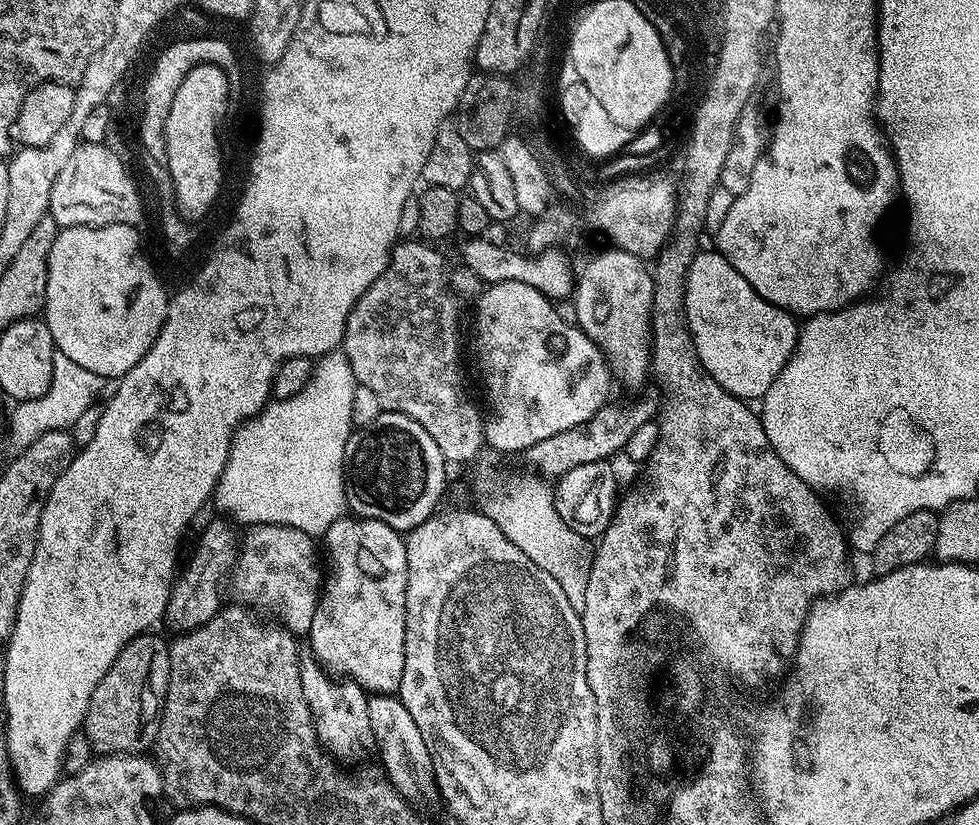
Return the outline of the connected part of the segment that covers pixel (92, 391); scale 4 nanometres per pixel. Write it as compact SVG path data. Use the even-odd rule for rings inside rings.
M56 352L54 356L54 371L51 374L50 387L42 398L19 401L10 418L11 451L24 452L30 444L36 442L42 434L62 429L70 430L79 415L95 405L95 400L106 384L105 377L93 374L90 370L78 366L78 362L71 361L66 354Z

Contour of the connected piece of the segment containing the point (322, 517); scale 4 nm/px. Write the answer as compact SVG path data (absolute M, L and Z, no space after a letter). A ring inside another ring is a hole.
M340 350L329 352L327 356L319 357L315 361L312 369L312 378L301 392L294 394L288 400L273 399L264 405L264 408L257 414L255 420L248 420L245 424L241 424L240 429L236 431L236 436L232 440L232 449L228 455L224 472L220 475L220 480L216 483L214 504L217 504L225 512L221 513L225 517L231 518L237 525L281 524L282 526L290 526L291 528L302 530L306 535L313 538L323 537L331 524L345 519L346 513L349 511L349 506L348 499L346 498L346 490L344 489L344 455L346 454L348 439L354 431L352 411L354 410L354 394L356 393L357 387L356 375L350 366L348 357Z

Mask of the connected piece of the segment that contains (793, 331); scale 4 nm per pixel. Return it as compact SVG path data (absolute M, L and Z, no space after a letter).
M715 250L697 251L684 285L688 329L708 377L739 400L759 401L794 354L801 329L797 317L766 302Z

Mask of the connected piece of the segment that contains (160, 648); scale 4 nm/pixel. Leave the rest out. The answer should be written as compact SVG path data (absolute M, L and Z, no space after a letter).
M156 634L133 638L118 654L106 678L94 686L90 706L84 715L82 731L93 753L102 756L135 756L149 751L160 729L162 701L170 682L169 641Z

